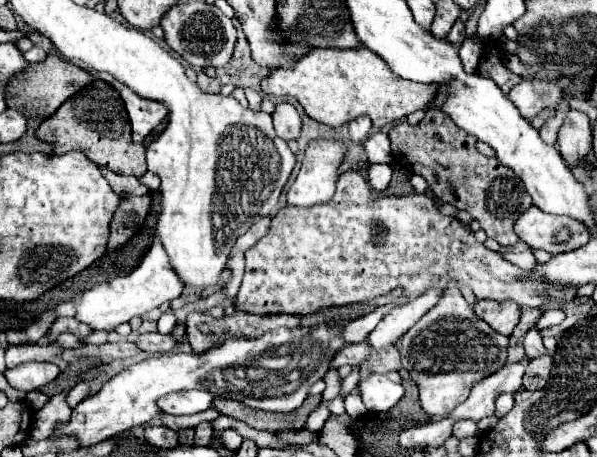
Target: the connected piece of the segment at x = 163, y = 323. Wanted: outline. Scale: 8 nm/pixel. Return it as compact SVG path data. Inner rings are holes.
M168 309L168 311L158 319L158 331L160 331L160 333L172 333L174 327L176 327L176 317L174 317L174 313Z

